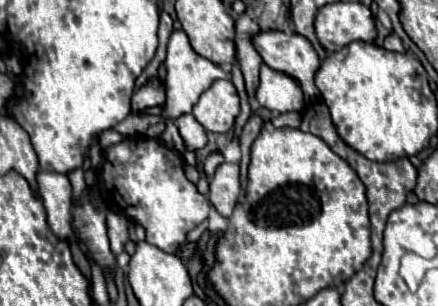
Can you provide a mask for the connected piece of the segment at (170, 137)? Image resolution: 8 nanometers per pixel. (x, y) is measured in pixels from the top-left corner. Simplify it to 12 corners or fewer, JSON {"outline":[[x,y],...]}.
{"outline":[[166,121],[166,131],[160,135],[168,147],[184,151],[176,123]]}

